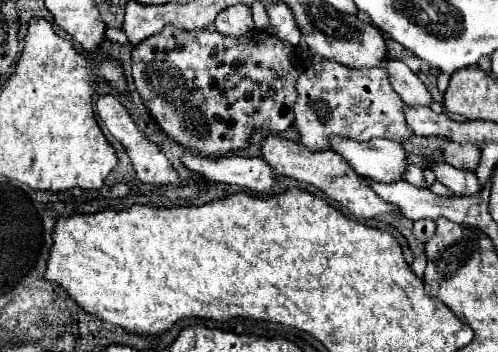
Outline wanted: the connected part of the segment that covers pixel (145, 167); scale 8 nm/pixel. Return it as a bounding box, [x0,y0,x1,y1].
[97,95,179,183]

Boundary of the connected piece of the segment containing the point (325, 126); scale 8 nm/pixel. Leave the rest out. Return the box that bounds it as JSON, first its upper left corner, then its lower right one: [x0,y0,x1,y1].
[295,59,411,151]

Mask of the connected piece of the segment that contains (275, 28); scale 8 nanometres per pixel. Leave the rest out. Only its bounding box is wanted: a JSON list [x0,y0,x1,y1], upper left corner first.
[265,3,301,45]

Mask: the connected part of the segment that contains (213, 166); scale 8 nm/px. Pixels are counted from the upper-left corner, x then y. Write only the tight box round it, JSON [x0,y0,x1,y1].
[181,153,275,193]

